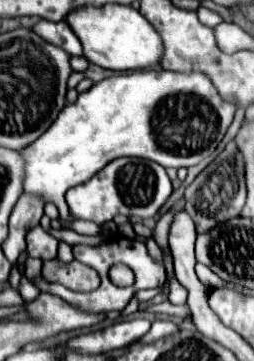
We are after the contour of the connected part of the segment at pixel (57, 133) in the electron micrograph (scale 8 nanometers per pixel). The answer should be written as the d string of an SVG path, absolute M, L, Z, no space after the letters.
M164 69L136 70L127 74L103 79L95 83L89 91L79 93L77 101L65 105L51 127L31 145L21 149L25 169L23 169L23 193L35 195L45 203L65 203L65 191L69 187L89 181L97 171L101 171L109 161L117 157L141 157L151 159L163 167L191 167L209 157L233 121L235 105L219 97L211 81L201 73L175 73Z

